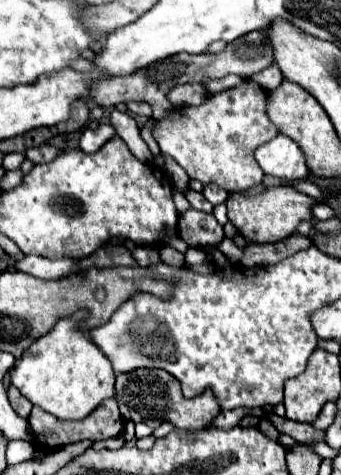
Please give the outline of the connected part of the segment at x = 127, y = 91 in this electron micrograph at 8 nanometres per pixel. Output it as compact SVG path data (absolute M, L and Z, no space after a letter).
M249 32L233 42L229 42L225 46L225 50L209 54L177 54L171 56L169 60L161 60L157 64L151 64L149 68L141 68L141 72L133 72L133 76L117 76L117 78L109 78L109 80L99 80L97 86L93 86L91 90L91 98L99 104L99 106L115 106L119 102L147 102L153 108L153 118L161 120L165 116L171 114L171 102L167 100L167 92L173 86L179 84L187 84L187 82L205 82L205 80L215 80L215 78L223 78L227 74L237 74L241 78L249 78L255 72L267 68L273 64L273 50L267 42L267 34L265 32Z

